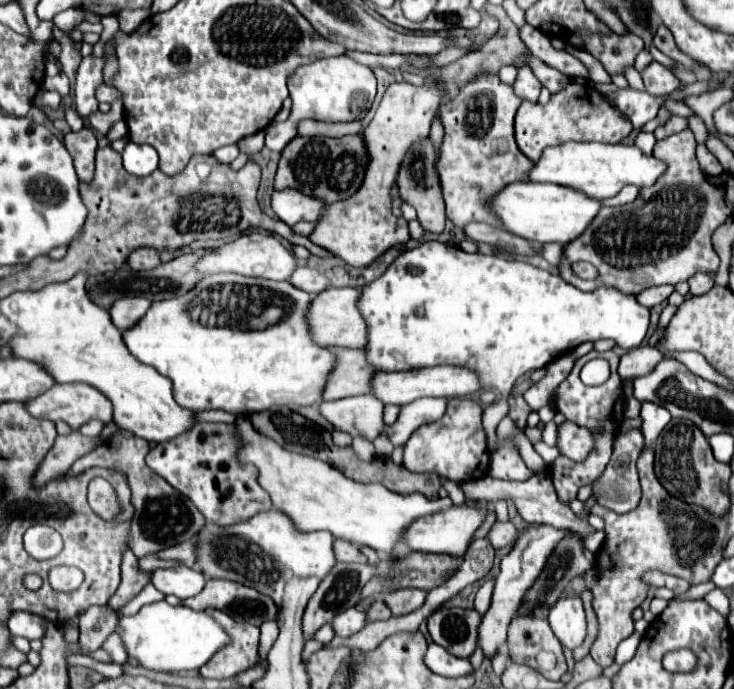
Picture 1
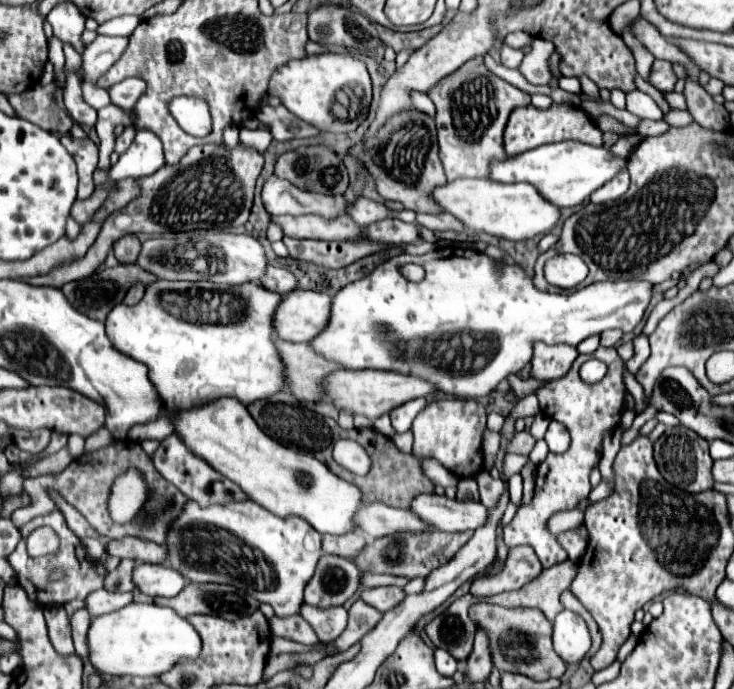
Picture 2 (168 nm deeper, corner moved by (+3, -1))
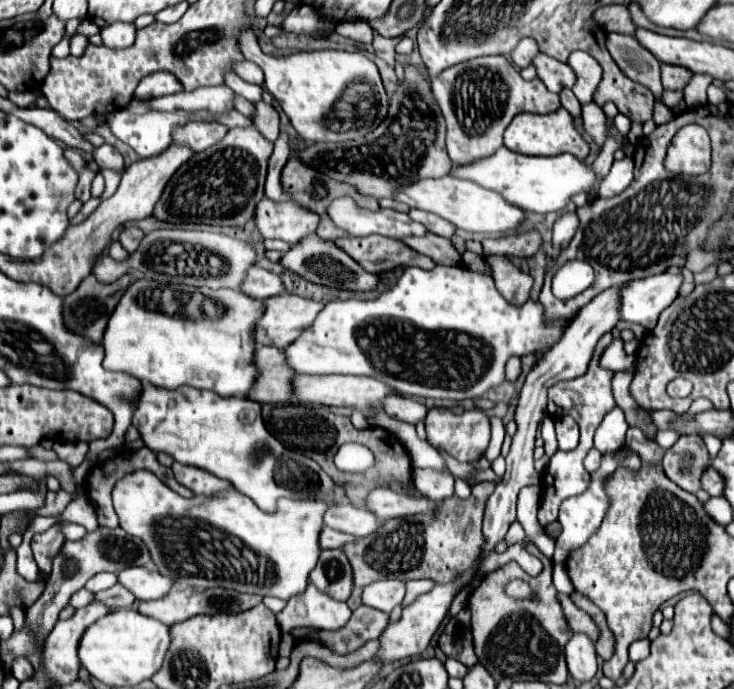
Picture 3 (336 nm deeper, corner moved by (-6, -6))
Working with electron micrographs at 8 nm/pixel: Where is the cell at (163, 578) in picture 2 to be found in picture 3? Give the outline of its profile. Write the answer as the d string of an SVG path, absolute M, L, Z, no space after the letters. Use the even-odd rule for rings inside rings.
M149 567L123 569L117 575L117 583L121 583L125 589L129 589L135 595L135 599L139 599L139 601L157 599L173 587L171 579L165 579L165 575L161 575L159 571L149 569Z

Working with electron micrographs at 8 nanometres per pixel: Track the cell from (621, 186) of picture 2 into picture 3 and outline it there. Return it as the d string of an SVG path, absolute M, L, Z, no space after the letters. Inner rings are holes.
M629 157L621 161L613 161L609 175L601 181L599 195L601 197L611 197L615 193L619 195L631 181L633 181L633 161Z

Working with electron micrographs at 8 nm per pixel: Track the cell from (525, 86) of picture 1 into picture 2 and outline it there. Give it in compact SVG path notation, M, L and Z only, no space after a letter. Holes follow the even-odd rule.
M534 38L532 42L532 50L524 56L522 64L520 64L520 74L534 86L544 86L548 84L554 76L548 70L548 58L554 52L554 44L542 38Z

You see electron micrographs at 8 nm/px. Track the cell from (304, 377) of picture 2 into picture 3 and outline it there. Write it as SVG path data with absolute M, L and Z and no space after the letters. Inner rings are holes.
M257 347L253 363L259 371L253 387L245 397L259 403L279 403L291 397L293 373L285 367L285 357L277 347Z

